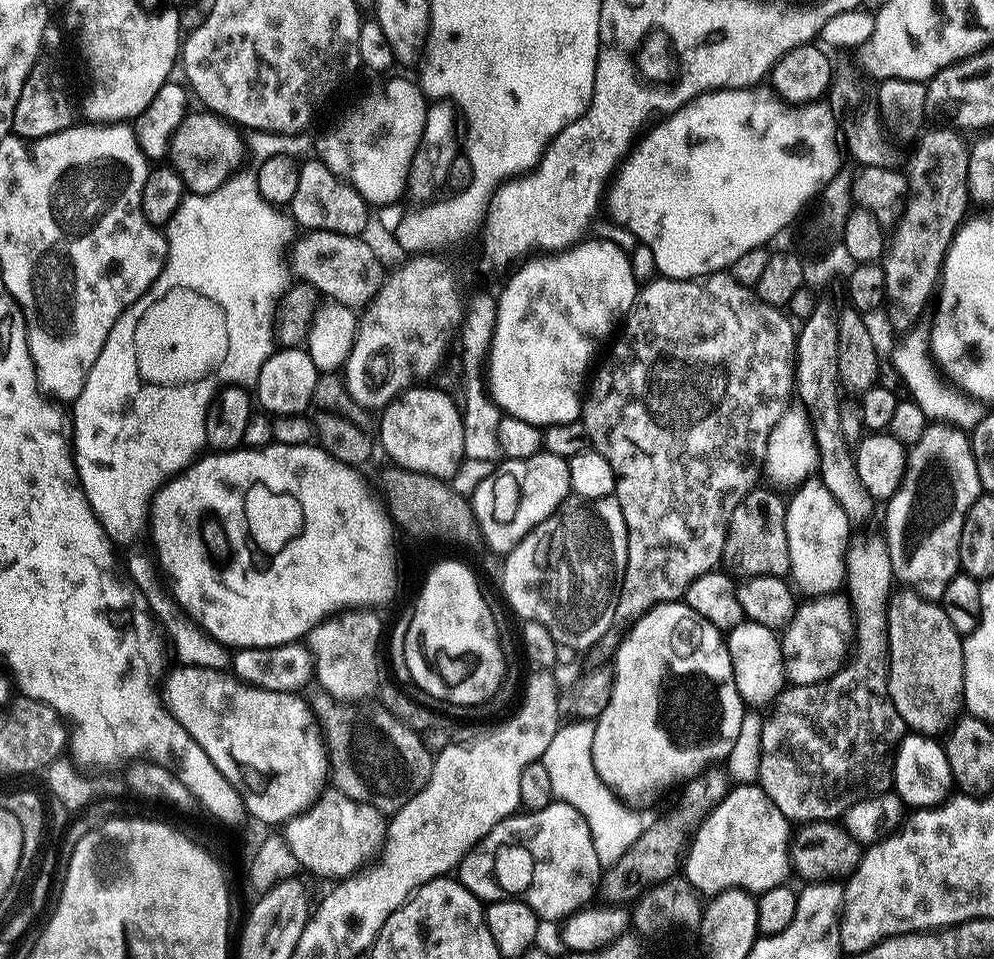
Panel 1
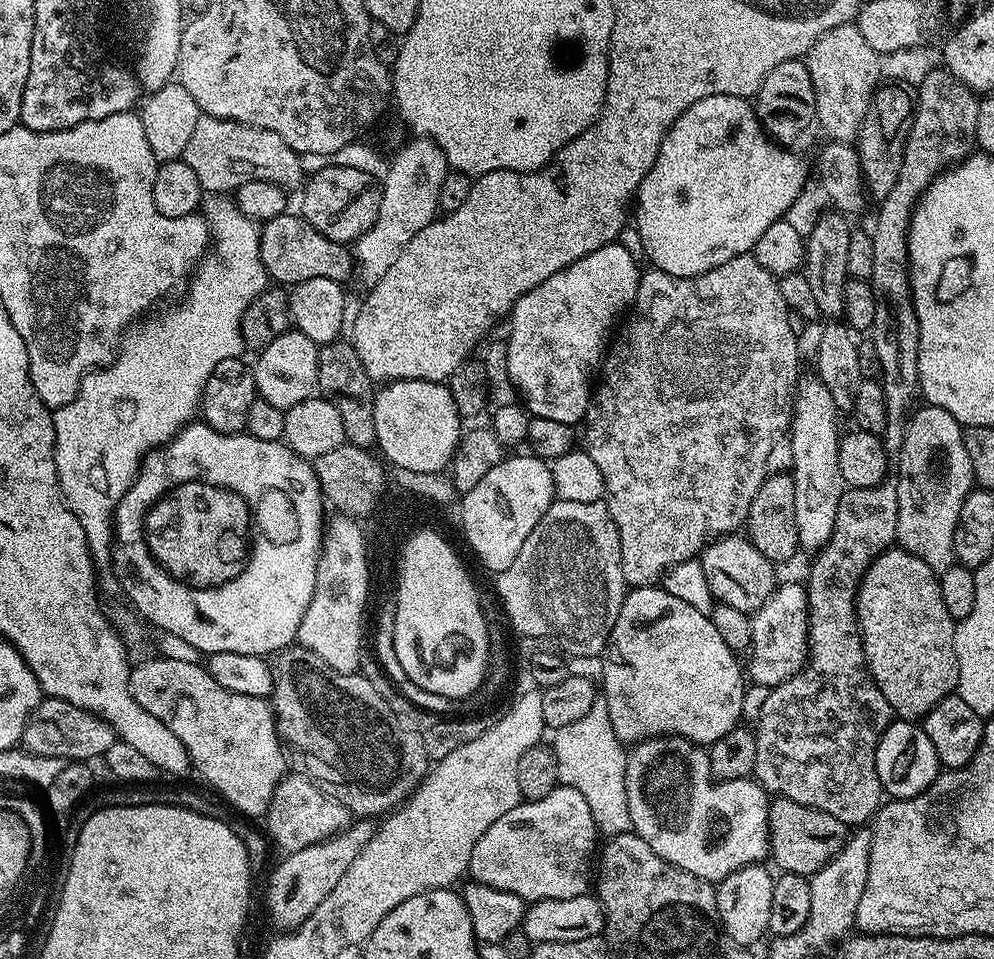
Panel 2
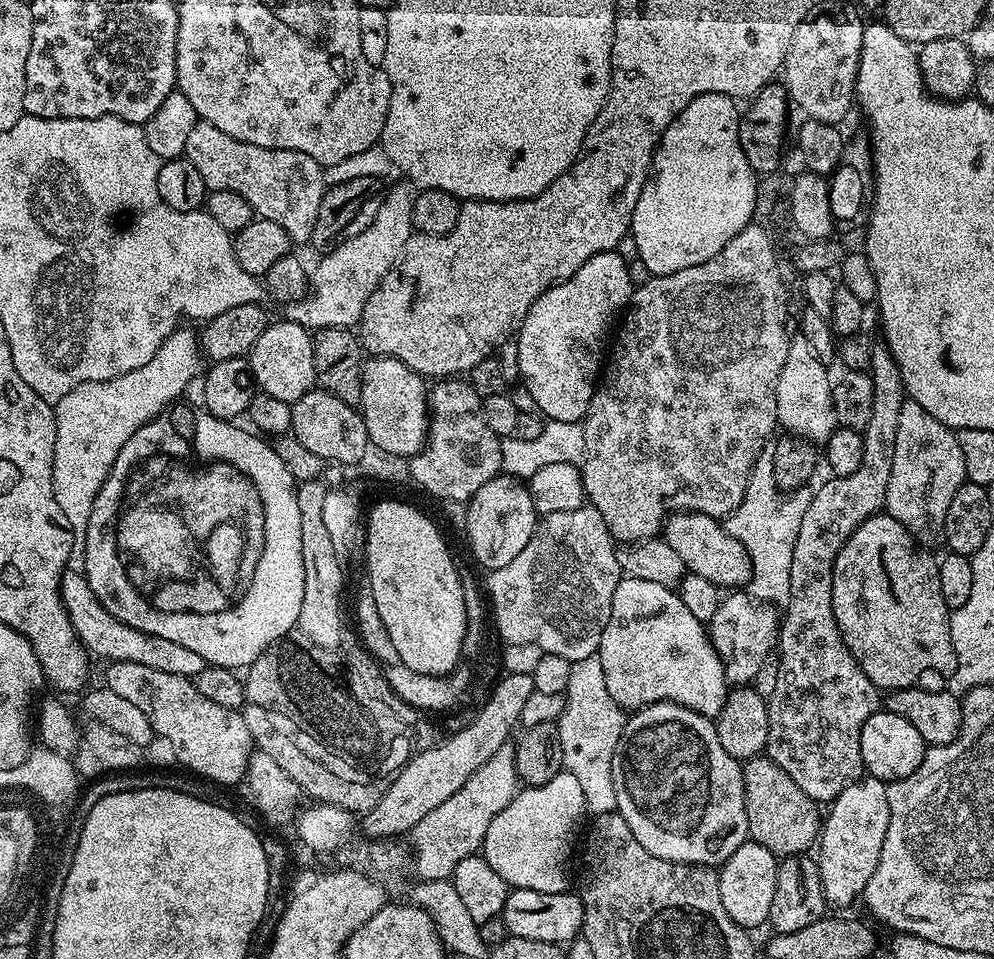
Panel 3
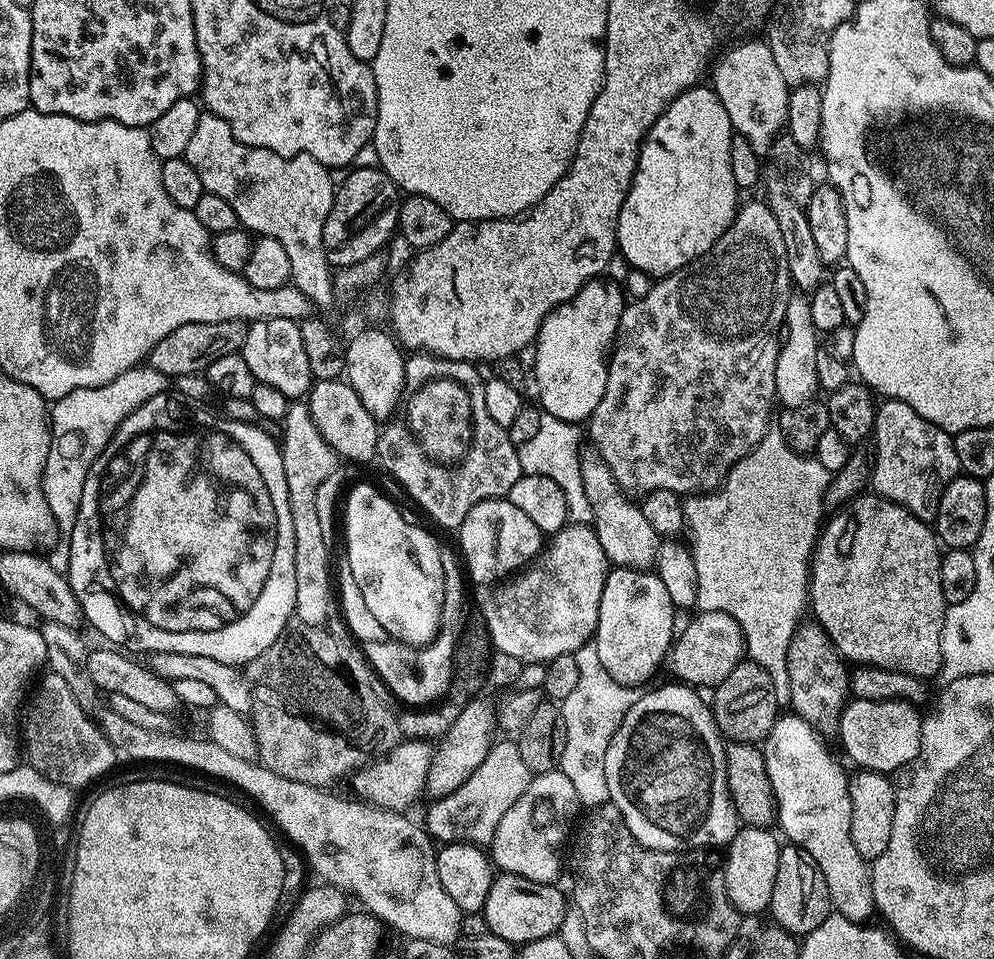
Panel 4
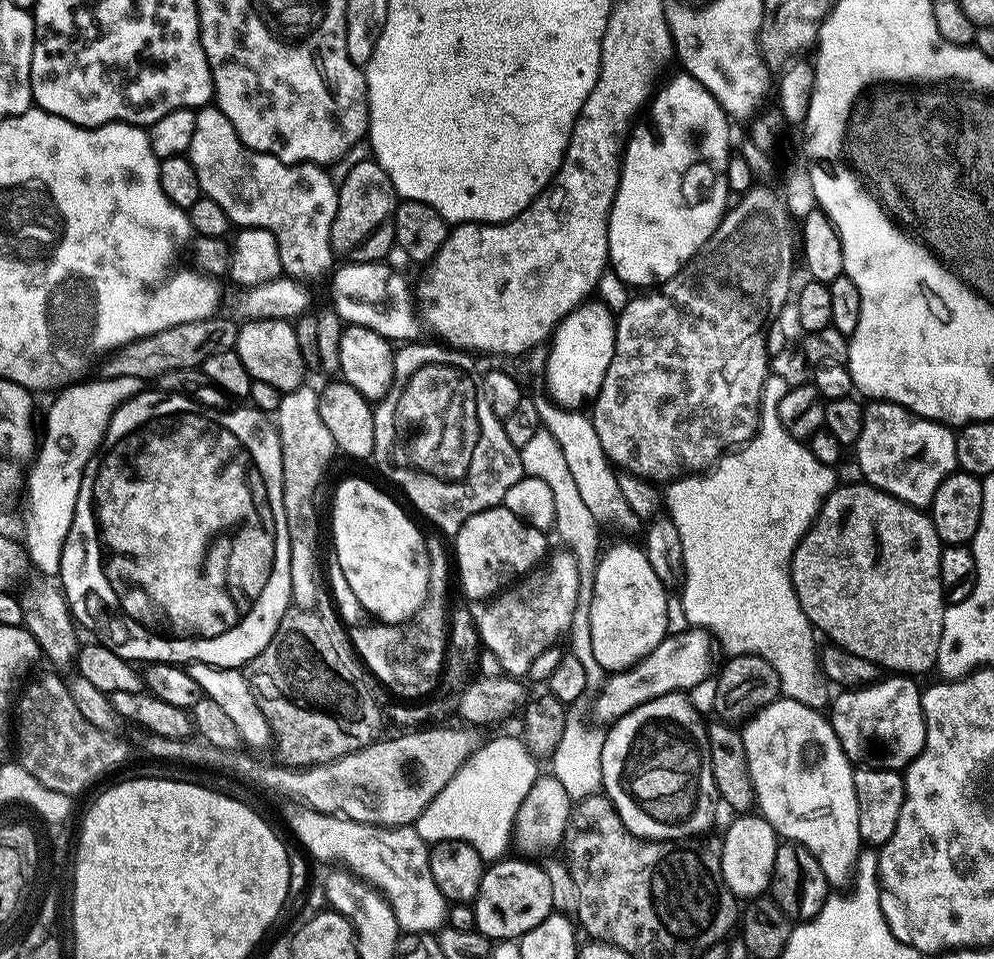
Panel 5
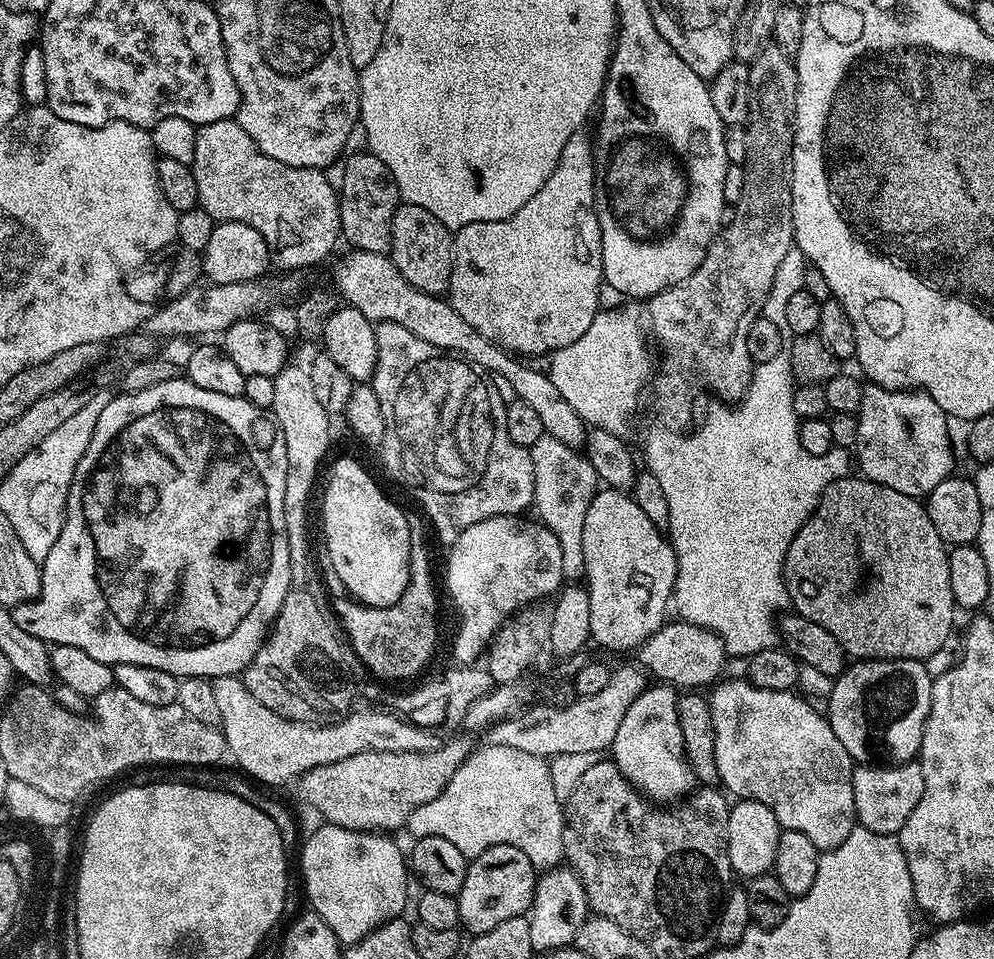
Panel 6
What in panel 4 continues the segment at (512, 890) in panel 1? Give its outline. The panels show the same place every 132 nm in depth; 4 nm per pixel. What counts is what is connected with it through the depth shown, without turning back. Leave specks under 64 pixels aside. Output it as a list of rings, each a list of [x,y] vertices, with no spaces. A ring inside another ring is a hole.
[[[555,770],[533,775],[527,790],[511,801],[502,818],[495,821],[490,847],[493,865],[501,873],[518,874],[530,882],[556,884],[560,876],[560,847],[570,836],[568,820],[577,819],[576,808],[580,807],[574,782],[570,782],[564,772]]]

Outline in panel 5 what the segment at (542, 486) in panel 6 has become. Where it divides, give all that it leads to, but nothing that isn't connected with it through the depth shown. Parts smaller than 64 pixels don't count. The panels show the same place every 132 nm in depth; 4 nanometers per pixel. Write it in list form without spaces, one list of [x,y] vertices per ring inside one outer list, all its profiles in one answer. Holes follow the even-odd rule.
[[[543,430],[534,434],[534,438],[519,448],[520,461],[525,473],[534,478],[546,482],[554,494],[554,532],[560,535],[560,540],[572,551],[571,563],[576,565],[578,576],[578,602],[574,602],[574,618],[570,629],[572,636],[572,648],[570,654],[582,662],[582,666],[588,675],[589,681],[600,682],[605,679],[606,673],[602,666],[598,666],[598,658],[594,658],[594,646],[590,646],[590,602],[594,598],[594,574],[598,559],[598,547],[596,548],[596,528],[598,522],[594,514],[582,502],[582,494],[578,494],[578,486],[570,475],[570,469],[566,466],[566,458],[562,458],[562,446],[554,442],[554,438]]]

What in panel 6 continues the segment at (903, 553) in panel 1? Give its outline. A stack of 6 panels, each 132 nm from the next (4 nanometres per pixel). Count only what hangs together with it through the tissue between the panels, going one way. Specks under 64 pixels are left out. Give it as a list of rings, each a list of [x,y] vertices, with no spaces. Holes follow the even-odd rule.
[[[865,383],[856,421],[858,438],[854,456],[859,471],[867,479],[890,486],[890,490],[898,490],[898,494],[927,498],[938,482],[953,475],[952,440],[948,437],[950,420],[927,392]]]

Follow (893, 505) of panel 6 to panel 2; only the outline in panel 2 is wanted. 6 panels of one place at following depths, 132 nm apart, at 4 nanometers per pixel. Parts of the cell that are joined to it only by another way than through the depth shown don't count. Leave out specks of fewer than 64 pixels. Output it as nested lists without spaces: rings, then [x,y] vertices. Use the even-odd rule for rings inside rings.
[[[899,546],[885,548],[860,578],[860,586],[856,590],[856,620],[860,623],[864,656],[868,660],[874,682],[899,719],[919,721],[927,716],[935,704],[942,702],[942,698],[957,691],[958,662],[954,646],[956,624],[942,602],[937,573],[926,566],[922,558]]]

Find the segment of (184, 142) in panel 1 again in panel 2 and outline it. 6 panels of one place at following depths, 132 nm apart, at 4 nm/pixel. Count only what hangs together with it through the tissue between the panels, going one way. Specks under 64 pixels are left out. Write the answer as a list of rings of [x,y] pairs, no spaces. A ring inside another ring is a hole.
[[[203,114],[198,118],[198,126],[194,126],[194,134],[182,159],[188,163],[190,170],[194,170],[194,174],[198,174],[198,182],[208,194],[228,194],[251,180],[265,180],[291,190],[306,176],[301,157],[285,140],[278,138],[278,134],[240,124],[236,120]]]

